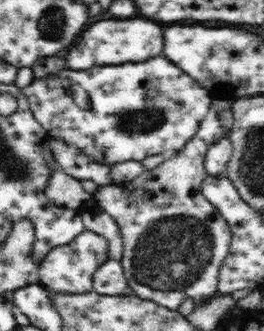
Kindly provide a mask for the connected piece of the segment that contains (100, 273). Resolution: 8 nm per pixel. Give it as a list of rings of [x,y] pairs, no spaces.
[[[107,260],[93,275],[92,290],[101,295],[129,293],[127,278],[120,260]]]

